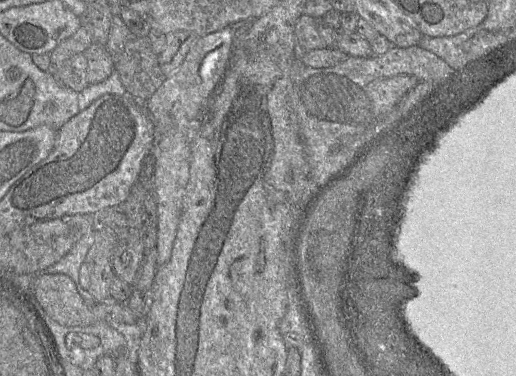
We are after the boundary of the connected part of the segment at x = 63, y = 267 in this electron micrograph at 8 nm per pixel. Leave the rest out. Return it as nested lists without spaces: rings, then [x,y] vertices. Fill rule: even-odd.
[[[94,228],[87,231],[59,261],[46,268],[42,273],[65,274],[75,283],[79,294],[87,302],[95,302],[88,289],[84,289],[79,281],[79,269],[85,261],[87,252],[93,242]]]

